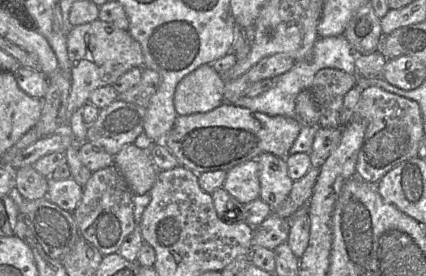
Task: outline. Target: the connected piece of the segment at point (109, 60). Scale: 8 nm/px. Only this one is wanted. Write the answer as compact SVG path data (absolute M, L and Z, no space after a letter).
M96 19L73 26L67 35L67 53L71 69L71 89L66 109L66 125L77 110L88 103L95 89L112 85L124 73L134 67L144 67L142 48L128 32L114 25Z

